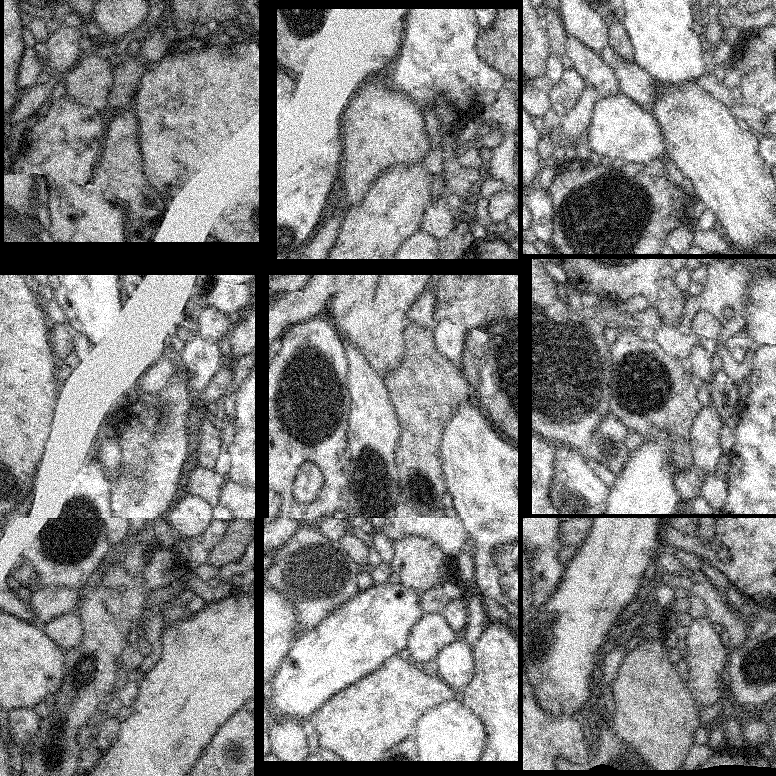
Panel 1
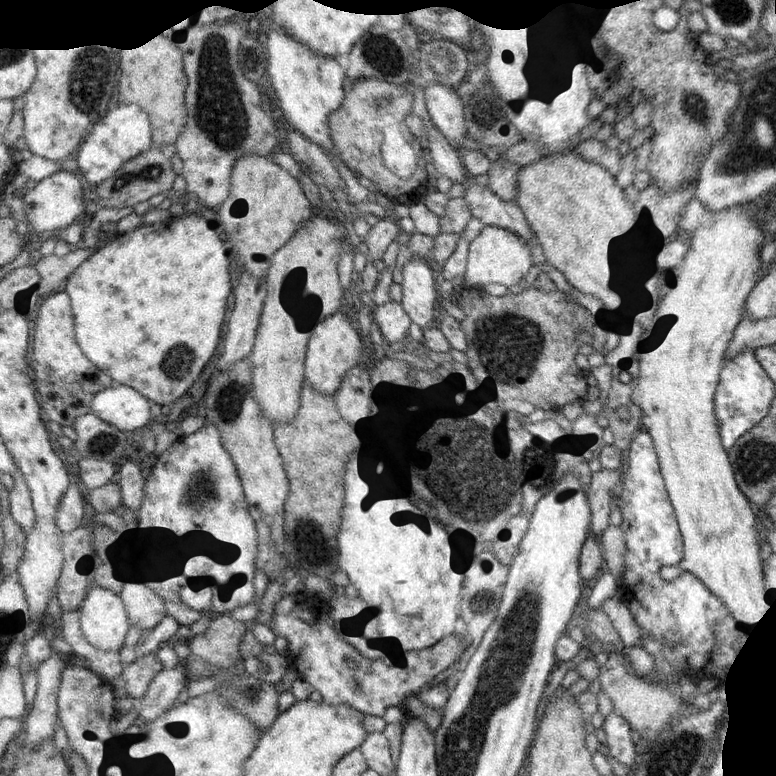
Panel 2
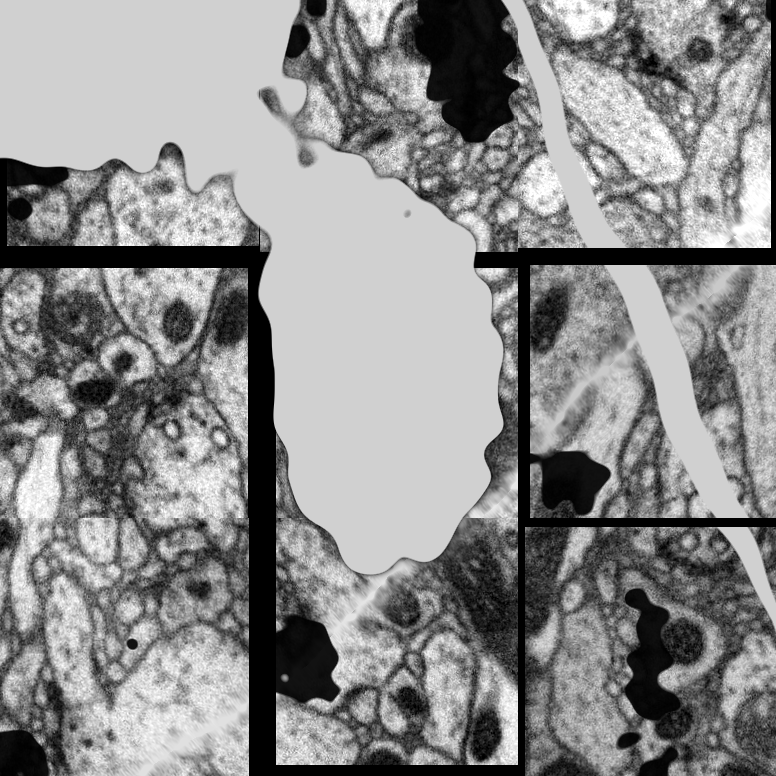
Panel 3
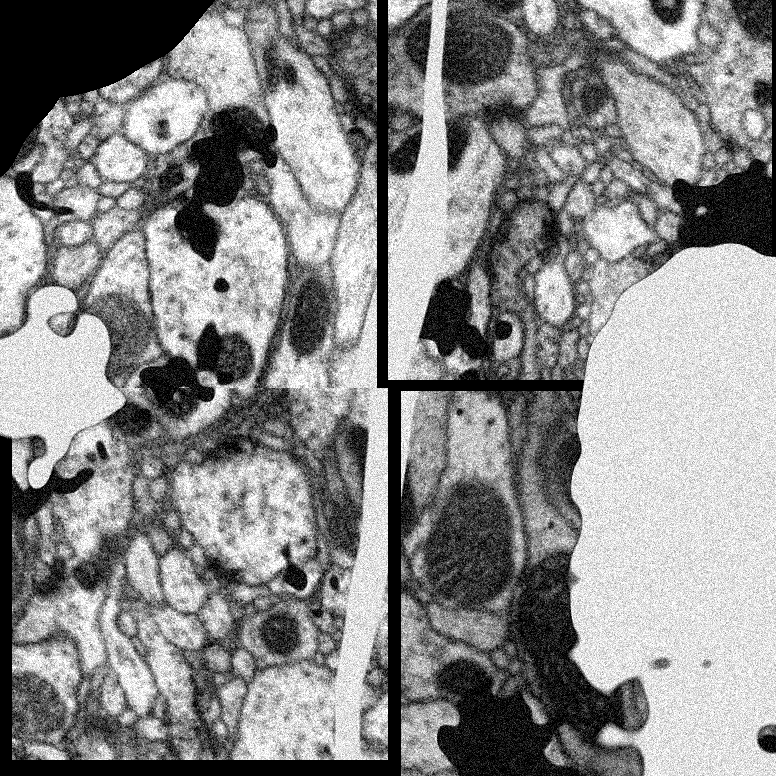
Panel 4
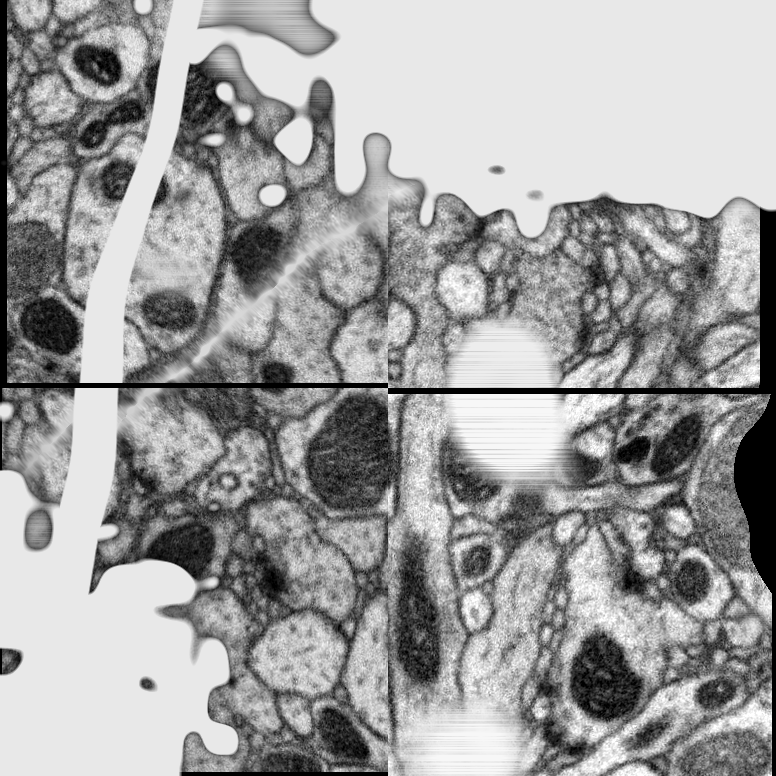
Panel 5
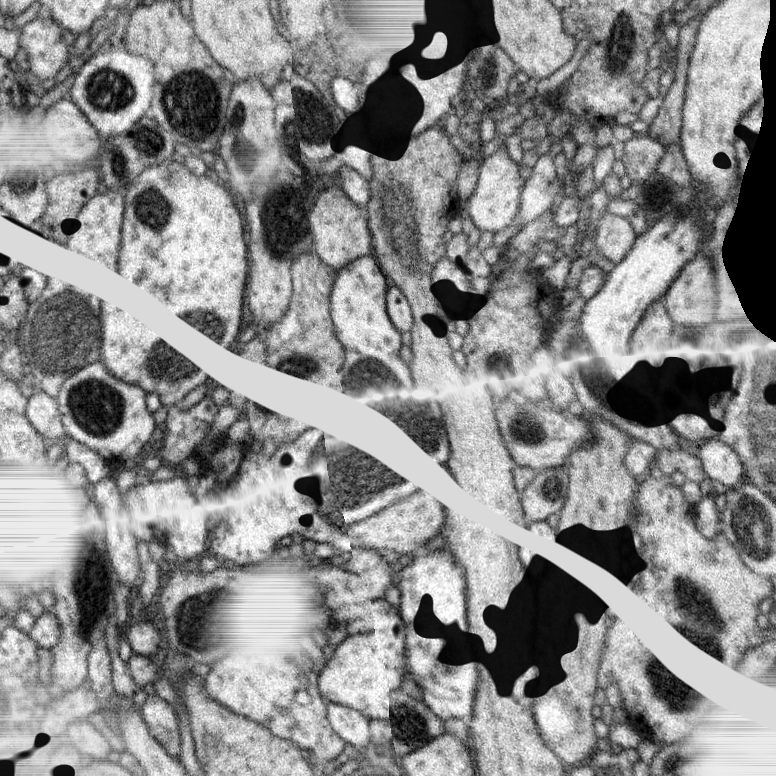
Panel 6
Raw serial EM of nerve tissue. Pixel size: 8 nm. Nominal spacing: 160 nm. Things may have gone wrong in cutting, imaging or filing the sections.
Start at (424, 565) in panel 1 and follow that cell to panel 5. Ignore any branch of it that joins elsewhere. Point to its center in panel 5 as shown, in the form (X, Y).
(296, 566)

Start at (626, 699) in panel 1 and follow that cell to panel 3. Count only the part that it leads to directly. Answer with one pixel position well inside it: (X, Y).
(587, 718)

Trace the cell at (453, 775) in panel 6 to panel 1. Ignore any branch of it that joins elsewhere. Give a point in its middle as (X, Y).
(451, 739)

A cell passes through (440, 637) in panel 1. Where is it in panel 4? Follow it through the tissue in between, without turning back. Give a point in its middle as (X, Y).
(293, 718)

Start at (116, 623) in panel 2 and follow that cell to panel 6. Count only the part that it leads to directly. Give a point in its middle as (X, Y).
(121, 547)

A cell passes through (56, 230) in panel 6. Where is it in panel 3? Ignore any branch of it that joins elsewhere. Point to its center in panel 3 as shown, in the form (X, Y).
(80, 182)

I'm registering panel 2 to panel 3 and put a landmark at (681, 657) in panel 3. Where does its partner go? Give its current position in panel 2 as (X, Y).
(663, 713)

